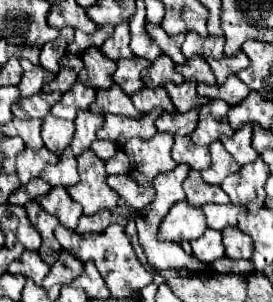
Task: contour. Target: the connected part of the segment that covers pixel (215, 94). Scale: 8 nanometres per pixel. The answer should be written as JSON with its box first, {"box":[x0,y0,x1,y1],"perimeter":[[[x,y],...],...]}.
{"box":[197,77,249,105],"perimeter":[[[229,77],[223,85],[215,83],[215,85],[207,85],[207,83],[199,83],[197,85],[197,93],[199,95],[205,95],[209,99],[223,99],[225,103],[229,105],[235,105],[235,103],[241,103],[247,95],[249,95],[249,89],[247,85],[243,85],[243,81],[235,77]]]}

